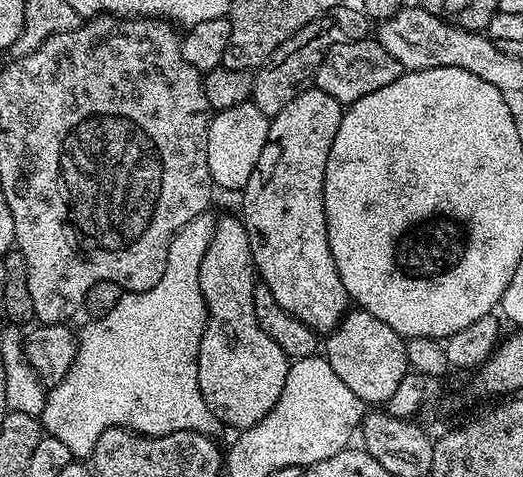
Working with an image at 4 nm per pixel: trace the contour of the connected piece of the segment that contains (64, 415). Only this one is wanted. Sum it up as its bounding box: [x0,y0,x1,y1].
[40,212,220,460]

